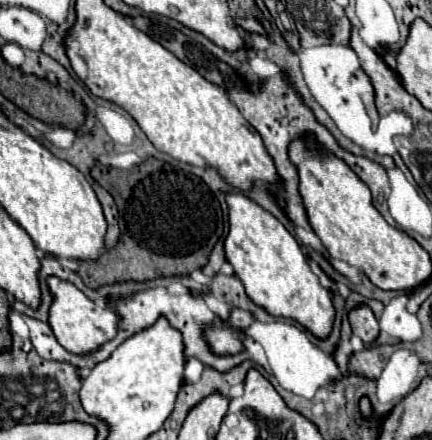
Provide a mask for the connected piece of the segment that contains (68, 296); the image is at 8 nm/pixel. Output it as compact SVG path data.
M50 276L48 278L48 288L52 292L48 324L50 324L52 332L54 332L54 336L58 338L58 342L68 352L72 352L72 354L88 354L88 352L96 350L100 344L104 344L106 340L114 338L116 322L118 322L118 316L114 312L110 312L104 306L94 304L74 284L64 282L58 276Z

